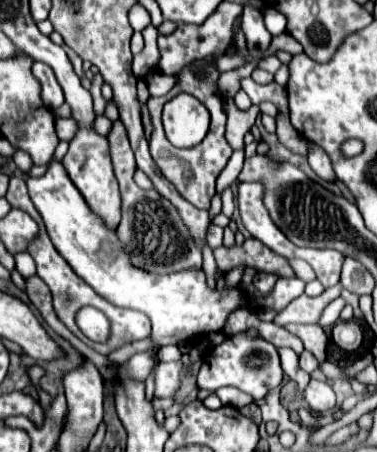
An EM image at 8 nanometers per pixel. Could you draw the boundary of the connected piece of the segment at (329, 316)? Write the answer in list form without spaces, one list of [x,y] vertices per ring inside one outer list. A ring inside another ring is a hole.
[[[337,297],[335,301],[331,301],[331,303],[325,307],[325,311],[323,311],[321,319],[319,319],[319,325],[321,325],[321,327],[331,327],[331,325],[335,325],[337,319],[339,319],[341,309],[343,309],[345,305],[347,305],[347,301],[345,301],[343,297]]]

